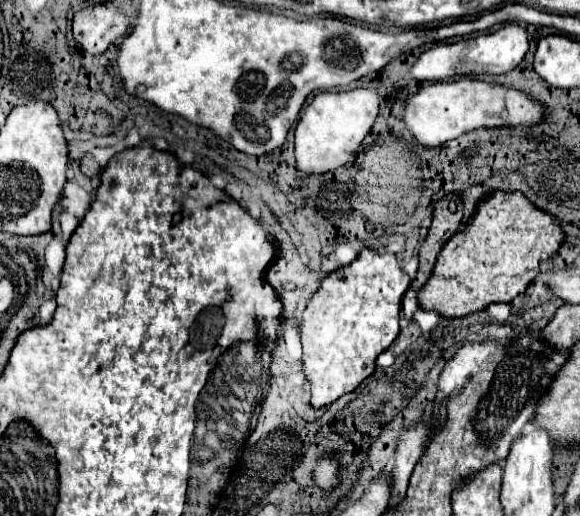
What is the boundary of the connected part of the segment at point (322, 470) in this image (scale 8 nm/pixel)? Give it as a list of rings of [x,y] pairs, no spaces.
[[[325,455],[319,461],[317,469],[315,469],[315,481],[317,481],[317,485],[323,487],[325,491],[333,489],[337,485],[337,477],[339,477],[339,459]]]

